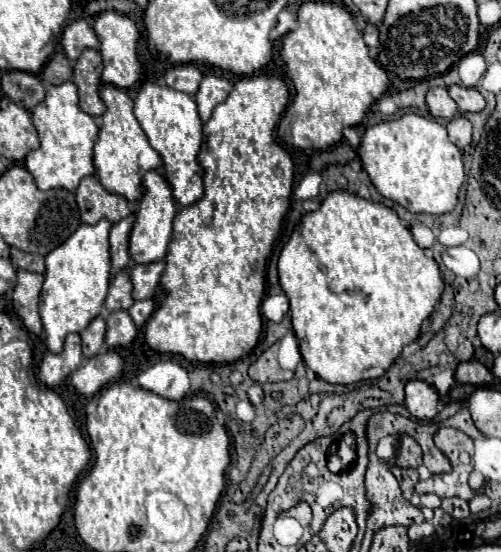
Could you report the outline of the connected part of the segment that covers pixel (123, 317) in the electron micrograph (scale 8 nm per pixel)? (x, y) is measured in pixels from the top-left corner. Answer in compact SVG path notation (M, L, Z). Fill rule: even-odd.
M124 309L106 313L106 325L108 325L106 329L108 347L126 347L136 337L136 325Z

